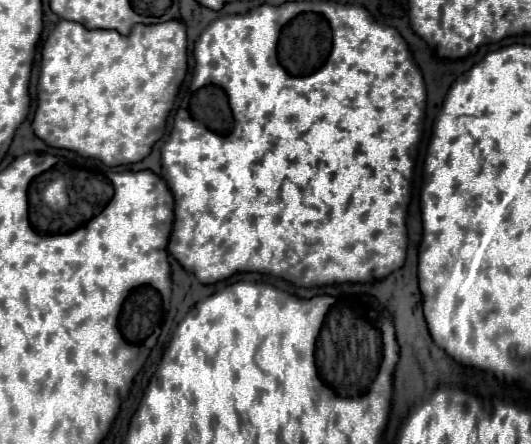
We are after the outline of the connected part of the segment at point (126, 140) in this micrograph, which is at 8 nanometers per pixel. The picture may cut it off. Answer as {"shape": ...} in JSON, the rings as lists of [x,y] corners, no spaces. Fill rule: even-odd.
{"shape":[[[61,20],[43,44],[41,74],[37,86],[39,106],[33,118],[33,130],[49,146],[75,150],[79,154],[85,154],[87,158],[99,158],[107,166],[135,164],[143,160],[151,152],[153,144],[161,138],[165,120],[173,108],[185,74],[187,26],[181,20],[169,20],[161,24],[135,24],[127,36],[109,30],[87,30],[79,22]]]}

